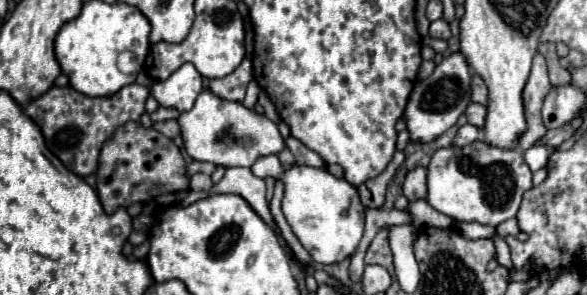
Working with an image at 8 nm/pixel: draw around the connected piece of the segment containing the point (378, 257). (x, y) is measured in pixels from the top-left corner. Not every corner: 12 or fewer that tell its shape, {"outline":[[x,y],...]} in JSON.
{"outline":[[387,227],[371,241],[365,263],[381,265],[391,275],[393,253],[387,241]]}

